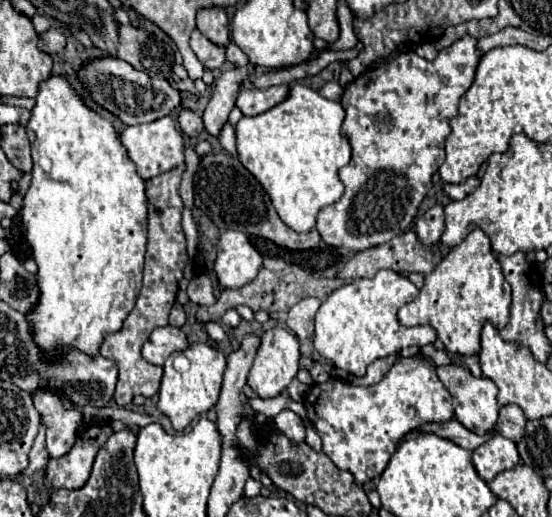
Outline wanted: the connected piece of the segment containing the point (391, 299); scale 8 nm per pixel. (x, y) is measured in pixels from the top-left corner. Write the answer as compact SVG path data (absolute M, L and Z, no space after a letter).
M380 270L374 278L356 278L334 290L318 308L314 348L336 368L364 376L368 364L410 346L426 346L436 340L430 326L406 328L398 322L398 308L418 298L418 288L394 270Z

